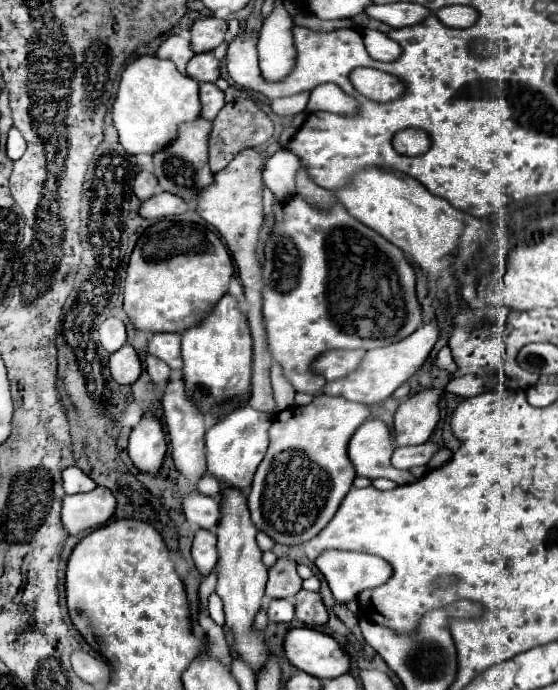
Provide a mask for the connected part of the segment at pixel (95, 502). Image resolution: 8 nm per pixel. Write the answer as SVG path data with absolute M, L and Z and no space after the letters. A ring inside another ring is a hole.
M96 488L86 494L64 496L62 520L70 534L104 526L116 512L116 498L108 488Z

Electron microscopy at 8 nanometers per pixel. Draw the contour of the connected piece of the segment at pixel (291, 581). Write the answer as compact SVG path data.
M280 558L274 568L268 570L266 596L268 598L292 598L302 590L302 578L296 574L296 562Z

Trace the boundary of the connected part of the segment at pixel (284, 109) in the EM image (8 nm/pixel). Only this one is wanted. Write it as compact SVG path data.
M300 92L300 94L288 96L288 98L272 100L272 110L280 116L290 116L290 114L304 112L304 108L308 104L308 96L310 96L310 92Z

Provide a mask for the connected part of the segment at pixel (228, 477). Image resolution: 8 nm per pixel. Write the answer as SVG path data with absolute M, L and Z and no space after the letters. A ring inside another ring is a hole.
M240 406L232 410L228 416L220 418L214 426L210 426L204 436L208 474L214 476L226 488L248 490L254 480L256 468L266 454L270 424L272 424L270 414L258 412L252 406Z

